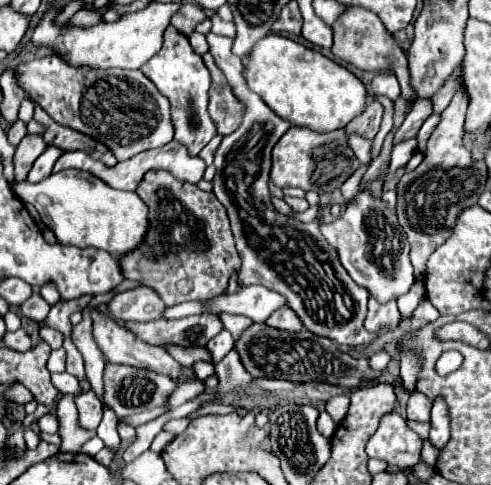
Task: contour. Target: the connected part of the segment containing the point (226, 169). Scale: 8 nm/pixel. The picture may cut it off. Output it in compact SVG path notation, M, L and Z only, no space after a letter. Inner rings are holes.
M212 32L206 38L210 44L210 54L226 74L230 86L234 88L234 94L246 102L246 114L240 128L224 136L220 148L216 150L214 166L218 172L212 180L214 194L228 210L236 250L242 258L240 282L244 282L244 286L262 284L284 294L288 306L300 316L304 326L318 336L328 336L330 340L348 346L360 346L376 340L376 334L368 334L368 330L364 328L368 290L358 286L348 276L338 260L336 250L320 234L318 224L322 216L314 222L314 228L278 214L270 202L270 152L290 128L290 124L278 118L258 94L248 90L242 76L242 60L232 54L232 38L216 36Z

